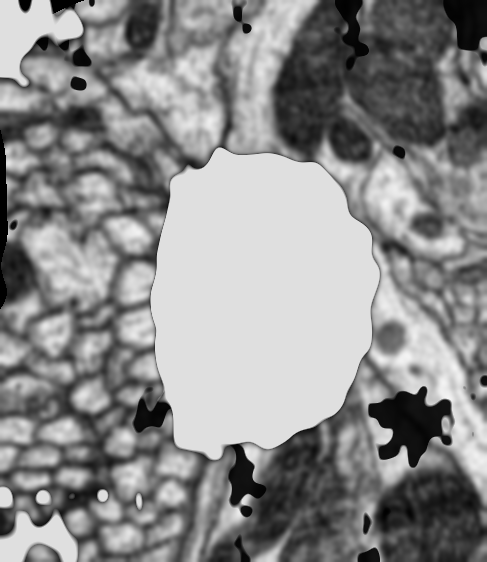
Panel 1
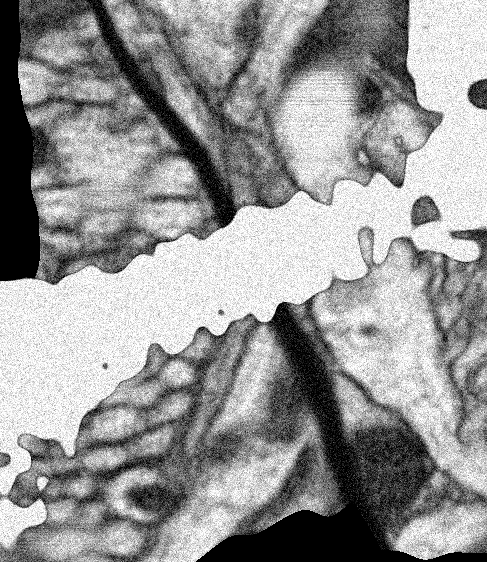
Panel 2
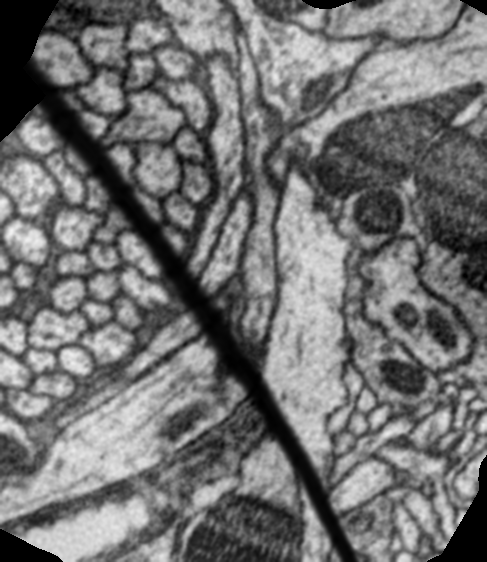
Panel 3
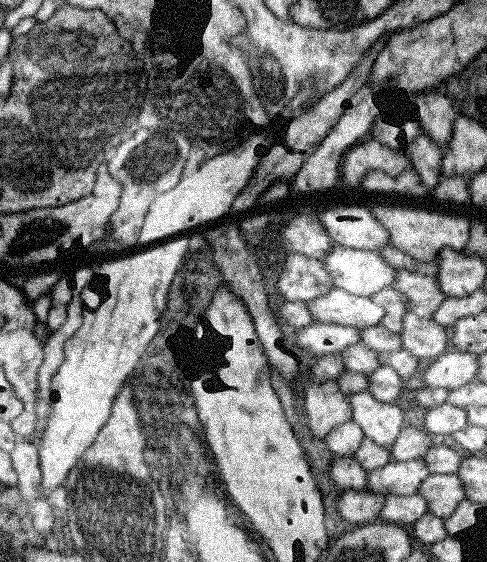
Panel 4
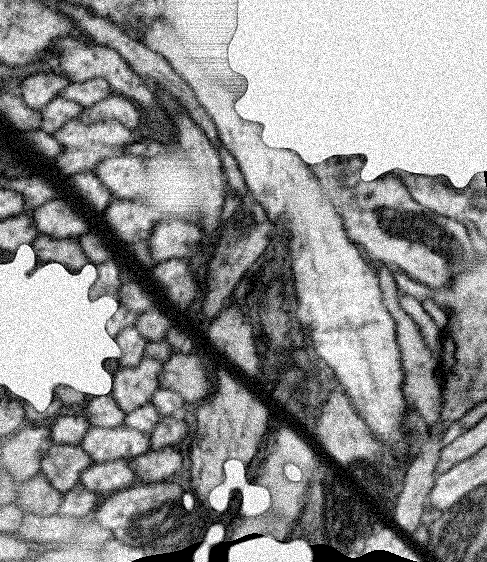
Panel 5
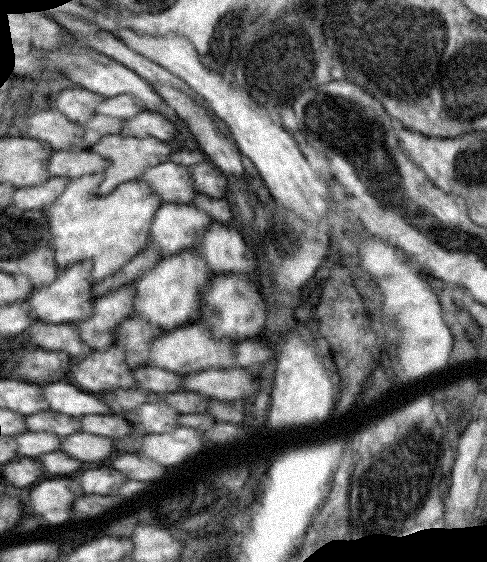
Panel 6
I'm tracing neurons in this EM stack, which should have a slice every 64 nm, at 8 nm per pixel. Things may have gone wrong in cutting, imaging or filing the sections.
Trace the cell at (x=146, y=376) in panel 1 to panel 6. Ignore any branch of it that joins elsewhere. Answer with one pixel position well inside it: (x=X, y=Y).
(x=186, y=352)

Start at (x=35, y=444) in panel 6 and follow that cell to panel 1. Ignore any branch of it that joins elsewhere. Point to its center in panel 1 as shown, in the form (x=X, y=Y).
(x=26, y=482)

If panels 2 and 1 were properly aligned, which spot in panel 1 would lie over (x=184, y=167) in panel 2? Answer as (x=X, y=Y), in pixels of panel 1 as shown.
(x=150, y=270)

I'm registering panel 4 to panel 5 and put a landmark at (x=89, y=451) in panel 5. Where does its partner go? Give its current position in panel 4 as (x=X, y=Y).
(x=414, y=481)

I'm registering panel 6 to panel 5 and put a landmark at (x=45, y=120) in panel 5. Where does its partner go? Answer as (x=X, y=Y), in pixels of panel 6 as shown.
(x=78, y=135)

